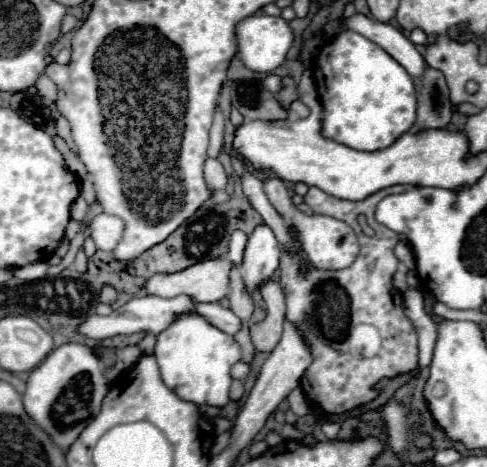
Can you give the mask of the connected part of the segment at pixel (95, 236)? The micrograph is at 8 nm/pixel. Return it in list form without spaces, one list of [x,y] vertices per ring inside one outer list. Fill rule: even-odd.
[[[102,212],[90,222],[90,236],[100,250],[114,250],[122,234],[124,222],[118,216],[108,216]]]

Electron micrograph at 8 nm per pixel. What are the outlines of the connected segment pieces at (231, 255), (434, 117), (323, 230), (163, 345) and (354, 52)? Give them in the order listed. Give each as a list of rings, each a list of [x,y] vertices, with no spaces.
[[[240,230],[232,232],[230,244],[228,244],[228,252],[224,256],[218,256],[216,260],[200,260],[200,264],[192,264],[192,268],[184,268],[184,272],[172,272],[172,274],[154,274],[148,282],[146,282],[146,290],[148,294],[160,296],[160,298],[176,298],[180,294],[192,296],[198,302],[218,302],[224,296],[228,296],[228,288],[230,288],[230,270],[234,266],[242,264],[242,254],[246,248],[246,240],[248,236]]]
[[[426,68],[418,82],[418,122],[422,122],[424,128],[446,128],[452,110],[442,72]]]
[[[270,178],[264,182],[264,192],[270,200],[270,204],[276,208],[276,212],[290,224],[290,228],[296,232],[296,238],[300,242],[300,250],[308,256],[308,260],[314,264],[314,268],[324,268],[324,270],[342,270],[348,268],[358,256],[358,238],[354,230],[344,224],[342,220],[336,220],[332,216],[320,216],[320,214],[306,214],[296,208],[292,202],[290,190],[280,178]]]
[[[190,310],[156,336],[154,358],[160,368],[160,376],[168,388],[172,388],[182,400],[194,402],[198,406],[226,406],[230,396],[230,368],[240,360],[240,346],[234,336],[220,332],[216,326],[208,324],[204,316]]]
[[[344,30],[324,44],[314,72],[324,110],[322,134],[354,150],[382,150],[416,120],[416,90],[408,72],[378,44]]]

